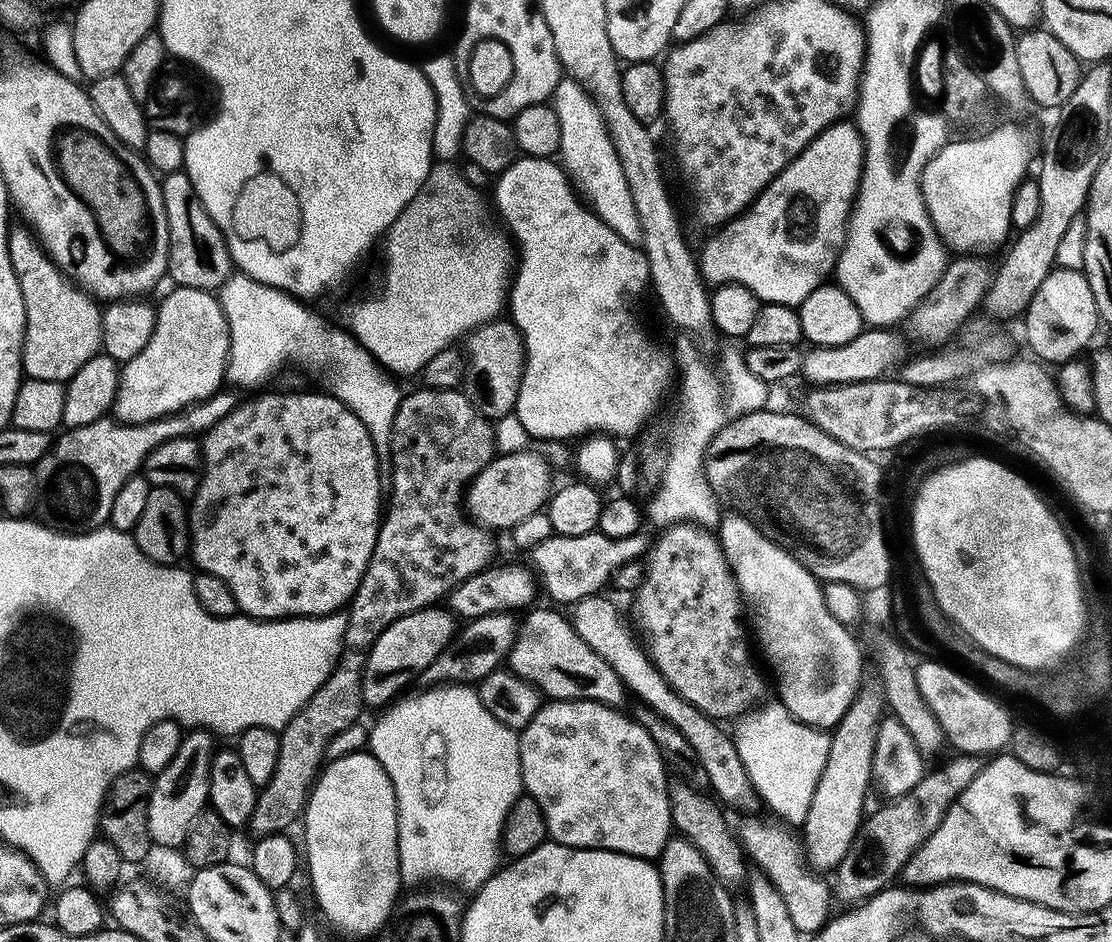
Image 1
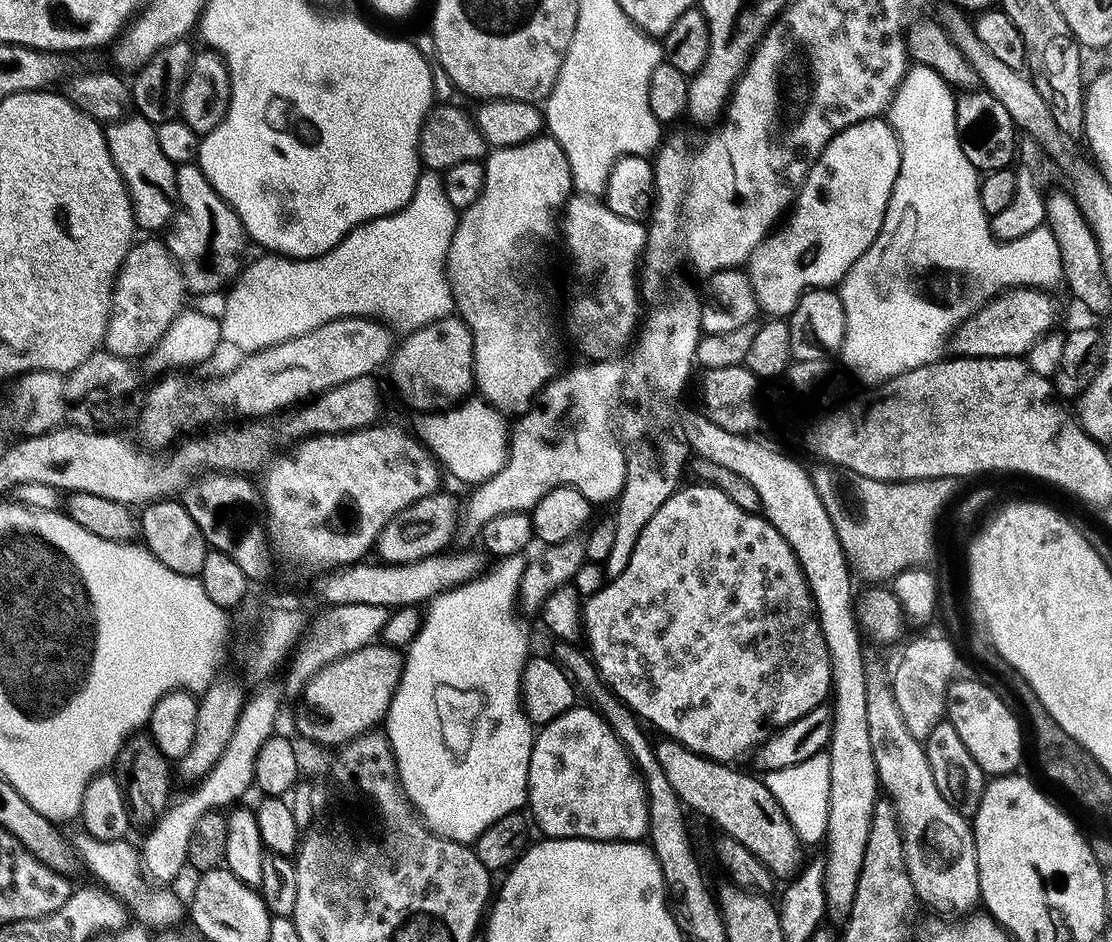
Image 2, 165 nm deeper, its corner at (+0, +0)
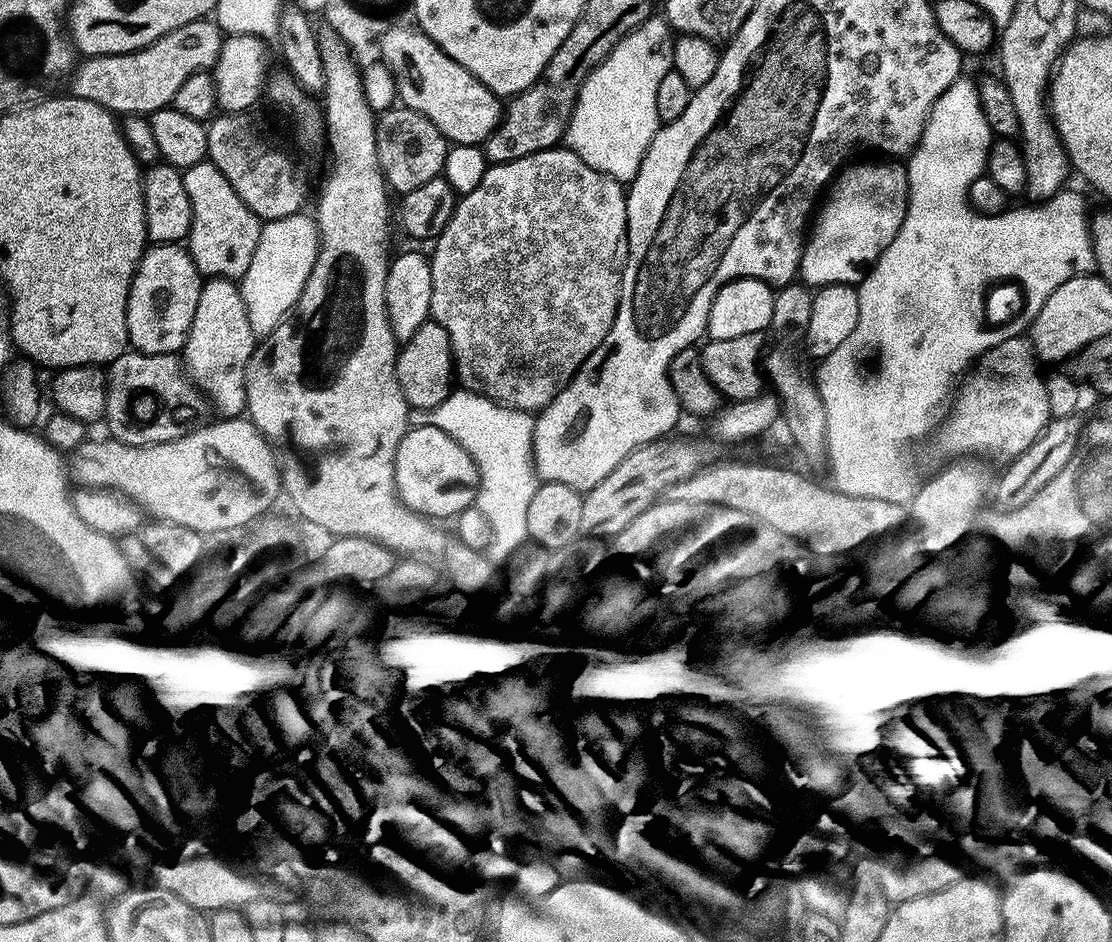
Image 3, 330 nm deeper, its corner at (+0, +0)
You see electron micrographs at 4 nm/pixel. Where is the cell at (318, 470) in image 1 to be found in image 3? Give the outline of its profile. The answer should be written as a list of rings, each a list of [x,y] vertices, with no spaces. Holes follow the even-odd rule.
[[[434,425],[409,427],[396,451],[394,478],[401,502],[436,522],[444,522],[440,520],[447,516],[459,517],[473,507],[479,490],[479,471],[470,454],[450,434]]]

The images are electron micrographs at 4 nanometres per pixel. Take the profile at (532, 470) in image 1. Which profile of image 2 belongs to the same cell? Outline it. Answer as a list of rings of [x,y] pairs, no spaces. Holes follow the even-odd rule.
[[[437,490],[431,496],[423,496],[420,500],[415,500],[413,504],[402,509],[397,516],[390,518],[390,522],[386,522],[386,526],[380,532],[379,538],[376,539],[374,552],[385,564],[409,564],[410,562],[418,562],[427,556],[441,555],[449,547],[447,546],[458,532],[458,525],[462,520],[462,508],[450,493],[445,490]]]

